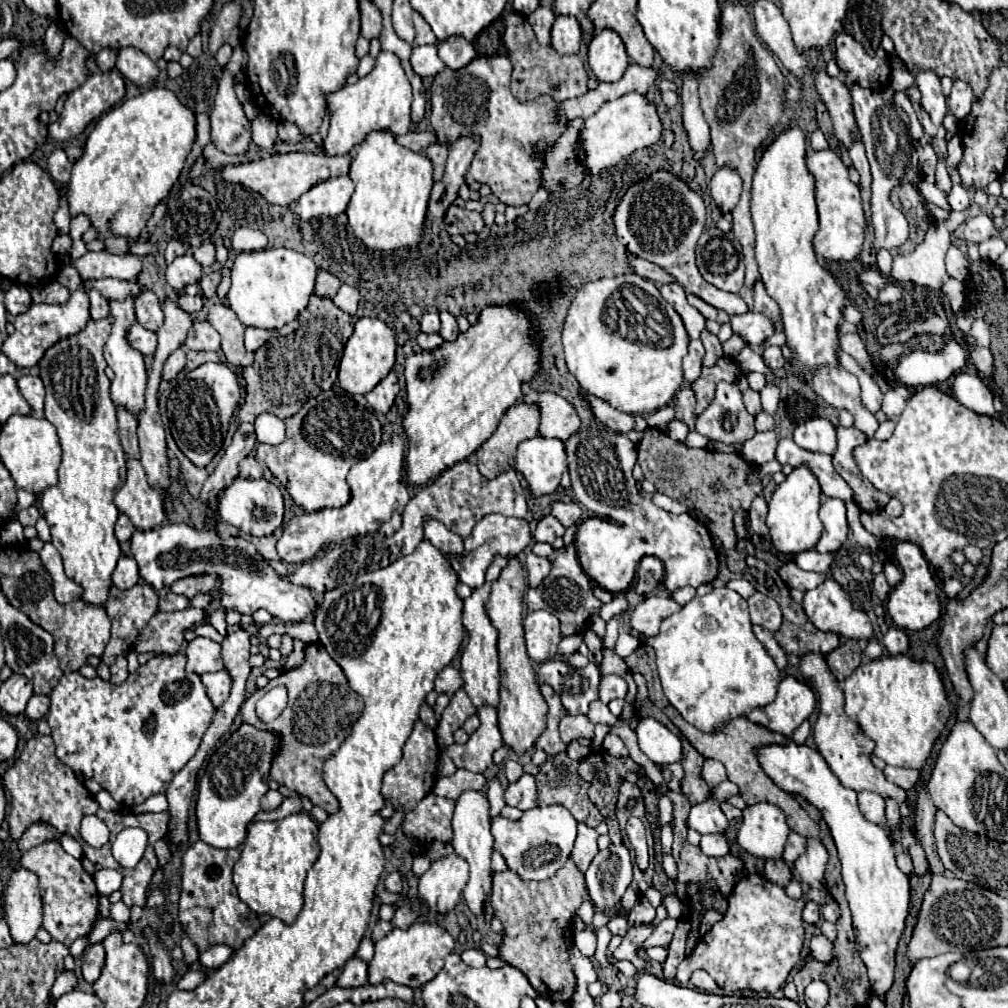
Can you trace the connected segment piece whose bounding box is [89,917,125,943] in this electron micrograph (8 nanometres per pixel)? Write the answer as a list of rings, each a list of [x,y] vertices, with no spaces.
[[[109,917],[97,921],[97,923],[95,923],[95,929],[93,929],[91,935],[89,935],[89,943],[99,943],[101,939],[105,939],[105,937],[107,937],[111,931],[115,931],[115,929],[125,931],[125,925],[113,921],[113,919],[109,919]]]

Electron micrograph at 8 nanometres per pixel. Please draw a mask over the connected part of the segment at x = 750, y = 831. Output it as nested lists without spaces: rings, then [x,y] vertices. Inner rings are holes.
[[[757,803],[743,809],[737,843],[747,853],[761,859],[781,859],[787,835],[789,827],[785,823],[785,815],[775,805]]]

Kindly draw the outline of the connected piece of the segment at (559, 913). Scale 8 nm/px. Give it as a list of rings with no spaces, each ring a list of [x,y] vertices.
[[[567,859],[553,877],[543,881],[521,881],[511,869],[507,869],[493,877],[491,901],[505,927],[503,945],[499,949],[501,961],[521,969],[535,989],[537,981],[541,981],[549,989],[551,1001],[569,1003],[575,991],[575,975],[567,955],[567,947],[573,943],[569,919],[583,901],[589,901],[583,873],[571,859]]]

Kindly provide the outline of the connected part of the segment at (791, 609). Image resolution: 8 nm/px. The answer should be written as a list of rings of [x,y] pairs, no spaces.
[[[785,589],[775,593],[775,599],[779,601],[785,613],[785,621],[781,629],[775,633],[775,639],[785,653],[793,651],[797,655],[803,655],[803,653],[827,655],[839,645],[839,637],[835,633],[823,633],[815,629],[815,625],[805,617],[803,607],[795,603]]]

